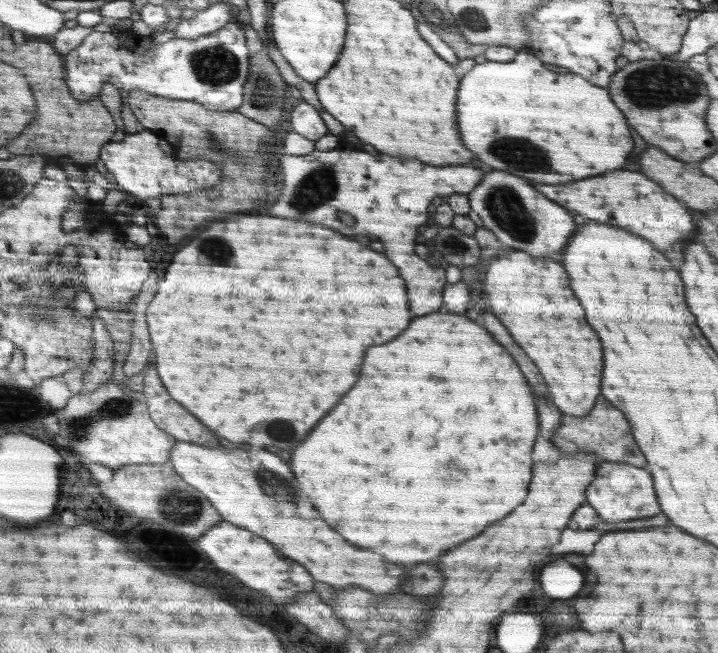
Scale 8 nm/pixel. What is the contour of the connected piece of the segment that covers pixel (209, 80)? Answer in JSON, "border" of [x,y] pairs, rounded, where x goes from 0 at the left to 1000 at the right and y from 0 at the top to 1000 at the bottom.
{"border":[[[327,31],[306,43],[306,46],[301,46],[301,49],[281,54],[273,57],[272,60],[255,60],[242,57],[230,66],[217,66],[214,64],[212,55],[196,55],[187,49],[171,60],[169,55],[160,54],[156,46],[146,49],[130,47],[120,57],[120,60],[109,74],[103,75],[92,86],[93,119],[95,124],[97,124],[100,142],[104,144],[104,149],[109,153],[130,153],[130,150],[139,150],[145,129],[155,126],[159,129],[159,133],[163,133],[166,138],[170,136],[173,139],[178,139],[180,144],[182,144],[184,139],[189,136],[198,136],[206,139],[206,142],[210,142],[212,145],[228,147],[238,150],[240,153],[270,155],[283,159],[287,165],[301,170],[326,170],[338,158],[340,127],[345,119],[345,103],[348,103],[348,83],[345,80],[345,72],[343,70],[343,57],[340,57],[340,46]]]}

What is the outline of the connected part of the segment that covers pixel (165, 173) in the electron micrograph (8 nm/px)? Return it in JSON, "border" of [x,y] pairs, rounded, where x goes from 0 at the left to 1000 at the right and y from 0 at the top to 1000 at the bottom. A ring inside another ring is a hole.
{"border":[[[209,198],[180,204],[171,216],[150,219],[143,227],[142,242],[152,263],[160,268],[167,289],[196,306],[223,303],[226,297],[279,292],[298,285],[304,279],[304,270],[311,270],[311,263],[304,263],[299,247],[286,242],[255,245],[241,239],[241,234],[231,236],[223,224],[221,205]]]}

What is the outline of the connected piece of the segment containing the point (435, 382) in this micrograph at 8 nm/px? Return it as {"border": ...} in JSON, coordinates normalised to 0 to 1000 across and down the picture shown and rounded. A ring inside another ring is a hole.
{"border":[[[596,481],[596,484],[579,487],[579,496],[574,496],[574,502],[568,502],[568,508],[563,508],[563,515],[554,515],[552,521],[543,521],[540,527],[529,527],[529,530],[518,533],[518,539],[513,539],[513,551],[507,551],[507,564],[504,564],[504,573],[501,573],[501,588],[496,588],[496,594],[490,594],[490,600],[485,600],[485,606],[479,606],[479,613],[474,613],[474,619],[451,643],[446,643],[446,649],[435,658],[435,668],[429,668],[429,674],[423,674],[423,680],[418,680],[418,686],[409,689],[404,711],[407,711],[407,723],[412,723],[412,732],[418,735],[418,747],[423,747],[426,760],[440,769],[440,778],[443,778],[446,790],[451,790],[451,796],[457,796],[457,802],[462,802],[462,809],[468,809],[468,815],[479,815],[479,824],[487,833],[496,833],[499,839],[507,839],[507,842],[518,842],[518,845],[524,845],[524,848],[529,848],[538,858],[552,861],[552,864],[585,864],[585,861],[596,861],[596,858],[610,858],[613,848],[624,845],[630,836],[638,836],[638,833],[666,821],[671,812],[677,812],[680,802],[702,793],[719,775],[724,775],[730,769],[730,763],[735,757],[735,741],[738,741],[738,732],[741,732],[741,683],[747,677],[747,668],[749,668],[747,619],[744,619],[741,600],[738,600],[727,570],[716,557],[713,545],[671,499],[666,499],[663,493],[657,493],[652,487],[643,487],[638,481]]]}

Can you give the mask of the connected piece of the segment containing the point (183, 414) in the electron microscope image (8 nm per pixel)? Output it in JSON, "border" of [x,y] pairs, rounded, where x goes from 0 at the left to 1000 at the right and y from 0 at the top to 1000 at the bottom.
{"border":[[[209,560],[209,567],[206,567],[198,606],[210,625],[213,642],[230,662],[237,663],[251,675],[284,683],[308,683],[294,658],[290,658],[262,628],[256,628],[248,616],[242,616],[234,606],[234,594],[228,591],[217,560]]]}

